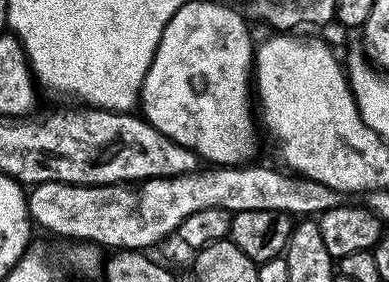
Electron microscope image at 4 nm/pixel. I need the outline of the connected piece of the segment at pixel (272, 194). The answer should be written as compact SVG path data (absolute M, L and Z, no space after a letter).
M253 162L248 166L211 166L207 172L198 170L182 176L151 178L128 184L43 182L28 189L29 218L38 229L46 228L57 236L66 236L69 242L88 242L108 250L149 250L152 244L167 239L172 232L174 235L181 223L199 210L221 208L230 214L243 210L271 210L285 212L291 218L317 218L321 213L342 204L342 193L331 186L323 186L323 182L315 182L306 176L277 168L260 168L257 162Z

